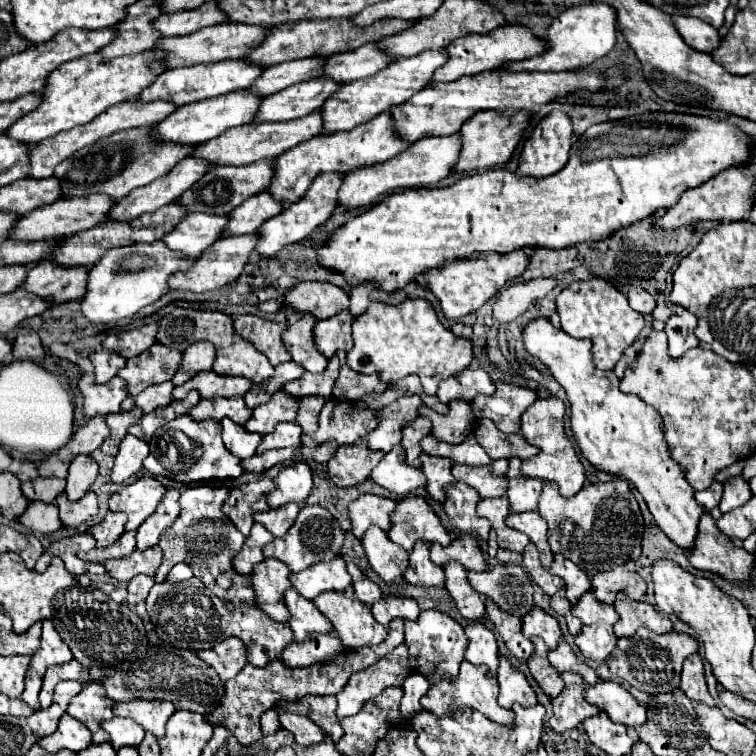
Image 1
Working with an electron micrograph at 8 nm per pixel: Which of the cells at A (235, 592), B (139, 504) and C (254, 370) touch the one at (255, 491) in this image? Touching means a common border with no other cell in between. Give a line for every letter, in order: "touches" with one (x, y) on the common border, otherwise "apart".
A: touches (229, 518)
B: apart
C: apart

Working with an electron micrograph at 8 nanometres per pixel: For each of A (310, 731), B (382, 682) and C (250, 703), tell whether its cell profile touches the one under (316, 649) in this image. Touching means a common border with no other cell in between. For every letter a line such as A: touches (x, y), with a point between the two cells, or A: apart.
A: apart
B: apart
C: touches (313, 664)

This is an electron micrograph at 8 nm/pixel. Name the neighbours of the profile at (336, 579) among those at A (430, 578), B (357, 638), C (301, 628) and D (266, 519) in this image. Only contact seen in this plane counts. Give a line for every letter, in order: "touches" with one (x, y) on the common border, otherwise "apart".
A: apart
B: touches (326, 591)
C: touches (301, 594)
D: apart

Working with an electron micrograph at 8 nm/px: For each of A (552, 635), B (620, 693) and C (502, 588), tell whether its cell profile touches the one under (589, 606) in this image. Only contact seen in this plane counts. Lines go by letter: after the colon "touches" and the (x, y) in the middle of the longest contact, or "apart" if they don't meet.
A: apart
B: apart
C: apart

